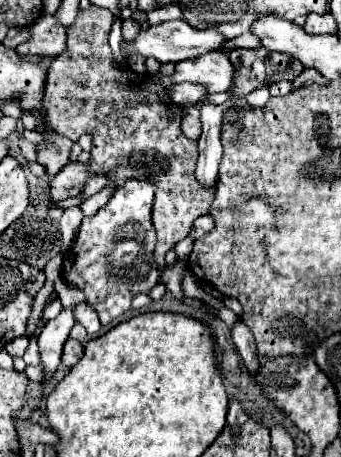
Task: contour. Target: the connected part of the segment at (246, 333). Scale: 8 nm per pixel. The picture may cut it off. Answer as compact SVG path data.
M234 322L230 332L232 332L232 342L234 342L240 358L244 360L246 368L250 372L256 372L256 368L258 368L258 354L256 354L256 344L254 344L254 336L252 336L250 328L244 322Z

